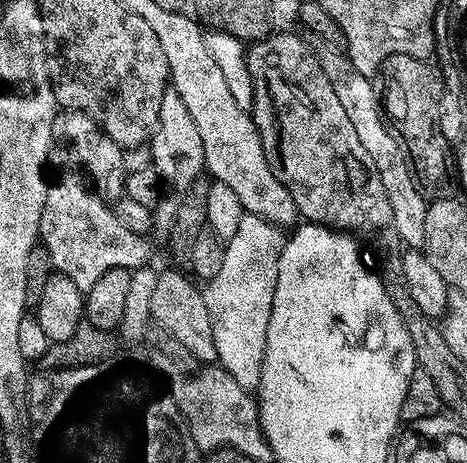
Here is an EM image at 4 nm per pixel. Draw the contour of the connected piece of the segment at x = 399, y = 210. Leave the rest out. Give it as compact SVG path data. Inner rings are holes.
M325 51L320 54L320 59L327 79L331 79L331 87L335 87L339 104L347 110L347 116L351 119L359 140L363 142L363 147L367 147L367 155L371 155L371 163L375 163L375 171L379 171L383 179L383 187L387 187L387 199L391 199L393 229L399 231L402 242L413 247L424 246L429 210L427 197L411 179L405 153L389 134L389 127L383 116L383 105L379 100L378 86L370 78L359 75L359 71L355 71L344 52Z

